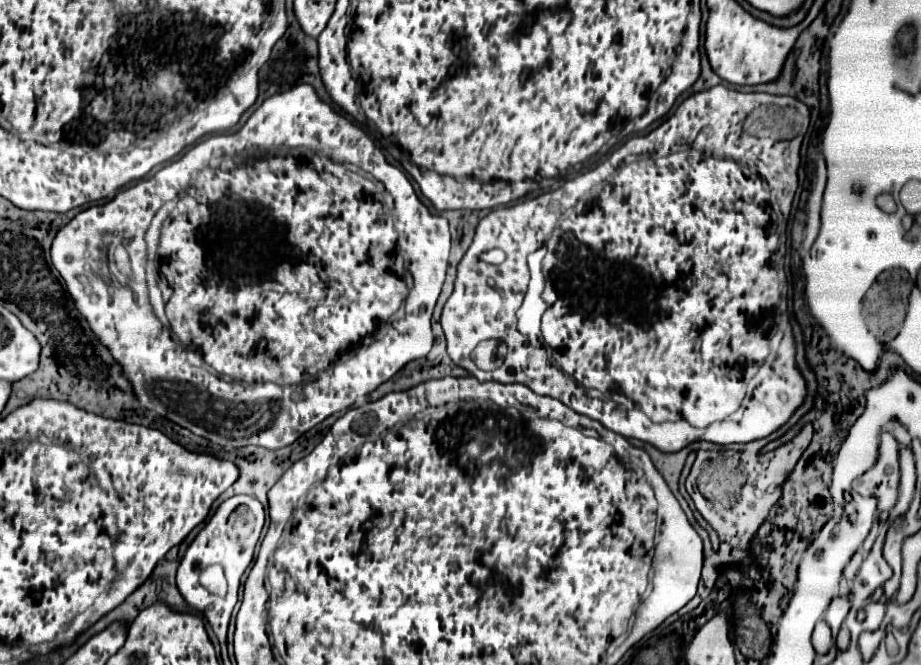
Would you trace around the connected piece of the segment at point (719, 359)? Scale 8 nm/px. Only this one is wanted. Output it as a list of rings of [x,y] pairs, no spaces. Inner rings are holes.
[[[715,85],[715,87],[711,87],[711,89],[705,89],[705,91],[699,91],[699,93],[693,93],[693,95],[691,95],[691,97],[687,97],[687,99],[685,99],[685,101],[683,101],[683,103],[681,103],[681,105],[679,105],[679,107],[677,107],[677,111],[675,111],[675,113],[673,113],[673,115],[671,115],[671,117],[669,117],[669,119],[667,119],[667,121],[665,121],[665,123],[663,123],[663,125],[661,125],[661,127],[657,127],[657,129],[655,129],[655,131],[651,131],[651,133],[649,133],[649,135],[645,135],[645,137],[633,137],[633,139],[629,139],[629,141],[627,141],[627,143],[625,143],[625,145],[623,145],[623,147],[619,147],[619,149],[617,149],[617,151],[615,151],[615,153],[613,153],[613,155],[611,155],[611,157],[609,157],[609,159],[607,159],[607,161],[605,161],[605,163],[601,163],[601,165],[599,165],[599,167],[597,167],[597,169],[593,169],[593,171],[589,171],[589,173],[585,173],[585,175],[581,175],[581,177],[577,177],[577,179],[573,179],[573,181],[569,181],[569,183],[567,183],[567,187],[565,187],[565,185],[563,185],[563,187],[559,187],[559,189],[557,189],[557,191],[551,191],[551,193],[543,193],[543,195],[539,195],[539,197],[535,197],[535,199],[525,199],[525,201],[521,201],[521,203],[515,203],[515,205],[507,205],[507,207],[497,207],[497,209],[493,209],[493,211],[491,211],[491,213],[489,213],[489,215],[485,215],[485,217],[483,217],[483,219],[481,219],[481,221],[479,221],[479,225],[477,225],[477,231],[475,231],[475,239],[473,239],[473,243],[471,243],[471,247],[469,247],[469,251],[467,251],[467,253],[465,253],[465,255],[463,255],[463,259],[461,259],[461,261],[459,261],[459,271],[457,271],[457,279],[455,279],[455,291],[453,291],[453,295],[451,295],[451,297],[449,297],[449,299],[447,299],[447,303],[445,303],[445,307],[443,307],[443,315],[441,315],[441,325],[443,325],[443,331],[445,331],[445,339],[447,339],[447,353],[449,353],[449,357],[451,357],[451,361],[453,361],[453,363],[455,363],[455,365],[459,365],[459,367],[463,367],[463,369],[465,369],[465,371],[469,371],[469,373],[471,373],[471,375],[473,375],[473,377],[477,377],[477,379],[479,379],[479,381],[499,381],[499,383],[523,383],[523,385],[527,385],[527,387],[529,387],[529,389],[533,389],[533,391],[535,391],[535,393],[539,393],[539,395],[549,395],[549,397],[553,397],[553,399],[559,399],[559,401],[561,401],[561,403],[565,403],[565,405],[567,405],[567,407],[571,407],[571,409],[573,409],[573,411],[577,411],[577,413],[581,413],[581,415],[587,415],[587,417],[591,417],[591,419],[595,419],[595,421],[599,421],[599,423],[603,423],[603,427],[607,427],[607,429],[611,429],[611,431],[615,431],[615,433],[619,433],[619,435],[623,435],[623,437],[627,437],[627,439],[639,439],[639,441],[645,441],[645,443],[651,443],[651,445],[653,445],[653,447],[657,447],[657,449],[659,449],[659,451],[663,451],[663,453],[677,453],[677,451],[681,451],[681,449],[685,449],[685,447],[687,447],[687,445],[691,445],[691,443],[695,443],[695,441],[701,441],[701,439],[703,439],[703,441],[711,441],[711,443],[717,443],[717,445],[731,445],[731,443],[749,443],[749,441],[753,441],[753,439],[761,439],[761,437],[767,437],[767,435],[771,435],[771,433],[775,433],[775,431],[777,431],[777,429],[779,429],[779,427],[783,427],[783,425],[785,425],[785,423],[787,423],[787,421],[789,421],[789,419],[791,419],[791,415],[793,415],[793,413],[795,413],[795,411],[797,411],[797,407],[801,407],[801,405],[803,405],[803,401],[805,401],[805,395],[807,395],[807,385],[805,385],[805,381],[803,381],[803,375],[801,375],[801,371],[799,371],[799,369],[797,369],[797,361],[796,361],[796,347],[795,347],[795,341],[794,341],[794,337],[793,337],[793,335],[784,335],[784,337],[783,337],[783,340],[782,340],[782,341],[781,341],[781,347],[779,347],[779,353],[777,353],[777,359],[775,359],[775,363],[773,363],[773,373],[771,373],[771,375],[769,375],[769,377],[767,377],[767,379],[763,379],[763,383],[761,383],[761,385],[757,385],[757,389],[755,389],[755,391],[753,391],[753,399],[751,399],[751,401],[749,401],[749,403],[745,403],[745,401],[743,401],[743,399],[745,399],[745,393],[747,393],[747,387],[745,387],[745,383],[743,383],[743,375],[745,375],[745,369],[747,369],[747,363],[749,363],[749,361],[755,361],[755,363],[763,363],[763,361],[765,361],[765,359],[767,359],[767,355],[765,355],[765,353],[771,353],[771,349],[769,349],[769,341],[767,341],[767,337],[769,337],[769,331],[771,331],[771,329],[773,329],[773,313],[775,313],[775,307],[777,307],[777,305],[779,305],[779,299],[781,299],[781,291],[779,291],[779,277],[777,277],[777,271],[775,271],[775,269],[773,269],[773,265],[771,265],[771,255],[773,255],[773,253],[775,253],[775,251],[777,251],[777,249],[779,249],[779,233],[777,233],[777,231],[775,231],[775,223],[773,223],[773,207],[775,207],[775,211],[781,211],[781,212],[782,212],[782,214],[783,214],[783,215],[784,215],[784,216],[785,216],[785,217],[789,217],[789,215],[790,215],[790,212],[791,212],[791,207],[792,207],[792,202],[793,202],[793,198],[794,198],[794,197],[795,197],[795,191],[797,191],[797,187],[798,187],[798,175],[797,175],[797,171],[799,171],[799,165],[801,165],[801,155],[799,155],[799,151],[801,151],[801,143],[803,143],[803,137],[805,137],[805,131],[807,131],[807,127],[809,127],[809,109],[807,109],[807,107],[805,107],[805,105],[803,105],[803,103],[801,103],[801,101],[797,101],[797,99],[793,99],[793,97],[781,97],[781,95],[769,95],[769,93],[760,93],[760,92],[751,92],[751,93],[742,93],[742,92],[741,92],[741,91],[733,91],[733,89],[727,89],[727,87],[723,87],[723,85]],[[683,147],[695,147],[695,149],[701,149],[701,151],[679,151],[679,149],[683,149]],[[625,157],[627,157],[627,159],[635,159],[635,161],[631,161],[631,163],[625,163],[625,165],[623,165],[623,167],[621,167],[621,169],[619,169],[619,165],[621,165],[621,163],[623,163],[623,159],[625,159]],[[541,245],[544,245],[544,246],[542,246],[542,247],[545,247],[545,255],[546,255],[546,253],[547,253],[547,250],[548,250],[548,249],[549,249],[549,257],[553,257],[553,259],[551,259],[551,261],[553,261],[553,265],[551,265],[551,269],[549,269],[549,271],[547,271],[547,275],[546,275],[546,274],[545,274],[545,273],[544,273],[544,272],[543,272],[543,270],[542,270],[542,261],[541,261],[541,273],[543,273],[543,277],[545,277],[545,285],[546,285],[546,281],[547,281],[547,283],[551,283],[551,295],[555,295],[555,321],[543,321],[543,319],[541,319],[541,340],[539,340],[539,339],[538,339],[538,338],[537,338],[537,337],[535,337],[535,336],[530,336],[530,335],[523,335],[523,333],[519,333],[519,335],[515,335],[515,327],[517,327],[517,330],[518,330],[518,331],[519,331],[519,321],[518,321],[518,324],[517,324],[517,313],[519,313],[519,310],[518,310],[518,311],[517,311],[517,309],[519,309],[519,305],[521,305],[521,303],[523,303],[523,297],[525,297],[525,291],[527,291],[527,283],[529,283],[529,271],[530,271],[530,281],[531,281],[531,269],[529,269],[529,267],[527,267],[527,261],[528,261],[528,266],[529,266],[529,256],[528,256],[528,259],[527,259],[527,255],[529,255],[529,253],[533,253],[533,251],[535,251],[535,249],[539,249],[539,247],[541,247]],[[493,247],[497,247],[497,249],[503,249],[503,251],[505,251],[505,255],[507,255],[507,259],[505,259],[505,261],[503,261],[503,263],[501,263],[501,265],[499,265],[499,267],[495,267],[495,265],[487,265],[487,263],[483,263],[483,261],[479,261],[479,257],[477,257],[477,255],[479,255],[479,253],[483,253],[483,251],[487,251],[487,249],[493,249]],[[487,337],[497,337],[497,339],[501,339],[501,341],[507,341],[507,357],[505,357],[505,361],[503,361],[503,367],[499,367],[499,369],[495,369],[495,371],[481,371],[481,369],[479,369],[479,367],[477,367],[477,365],[475,365],[475,363],[473,363],[473,361],[471,361],[471,357],[469,357],[469,355],[471,355],[471,351],[473,351],[473,349],[475,349],[475,347],[477,347],[477,343],[479,343],[479,341],[483,341],[483,339],[487,339]],[[543,343],[545,343],[545,345],[547,345],[547,347],[551,347],[551,349],[553,349],[553,359],[555,359],[555,361],[557,361],[557,365],[559,365],[559,369],[557,369],[557,367],[553,367],[553,365],[551,365],[551,361],[549,361],[549,359],[547,359],[547,353],[545,353],[545,350],[546,350],[546,348],[545,348],[545,346],[544,346],[544,345],[543,345]],[[565,373],[567,373],[567,375],[569,375],[569,377],[573,377],[573,379],[575,379],[575,381],[579,381],[579,385],[583,385],[583,387],[587,387],[587,389],[597,389],[597,391],[601,391],[601,393],[603,393],[603,395],[605,395],[605,397],[607,397],[607,399],[617,399],[617,397],[619,397],[619,399],[621,399],[621,397],[625,397],[625,401],[627,401],[627,407],[629,407],[629,409],[633,409],[633,411],[623,411],[623,409],[601,409],[601,407],[599,407],[599,409],[593,409],[593,407],[589,407],[589,401],[587,401],[587,399],[589,399],[589,397],[587,397],[587,391],[585,391],[585,389],[583,389],[583,387],[579,387],[579,385],[577,385],[577,383],[575,383],[575,381],[573,381],[573,379],[569,379],[569,377],[567,377],[567,375],[565,375]]]

